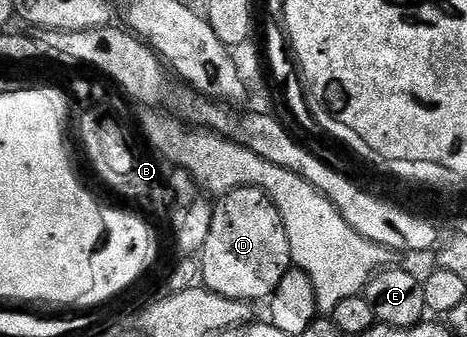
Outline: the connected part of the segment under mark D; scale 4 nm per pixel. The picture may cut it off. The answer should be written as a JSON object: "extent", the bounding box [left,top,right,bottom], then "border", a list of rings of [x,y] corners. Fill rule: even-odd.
{"extent":[199,187,294,305],"border":[[[235,187],[233,191],[223,192],[215,200],[210,221],[210,237],[199,260],[203,286],[222,297],[246,301],[253,305],[259,299],[271,300],[282,282],[282,277],[294,267],[290,253],[290,237],[286,237],[286,225],[282,221],[279,209],[270,201],[265,191],[257,187]]]}

